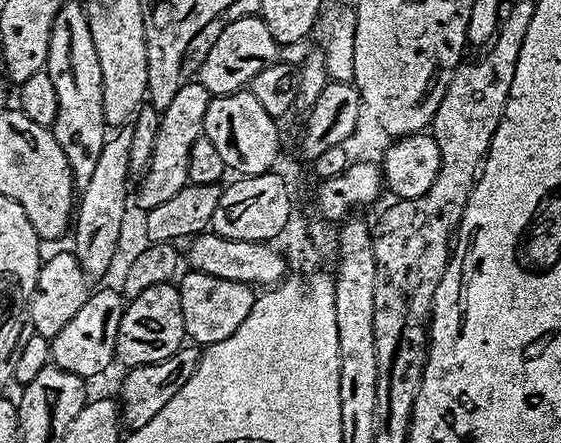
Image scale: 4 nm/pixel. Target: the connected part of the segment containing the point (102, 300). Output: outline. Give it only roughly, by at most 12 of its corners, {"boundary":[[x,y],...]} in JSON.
{"boundary":[[102,288],[50,341],[60,370],[83,378],[115,363],[124,307]]}

